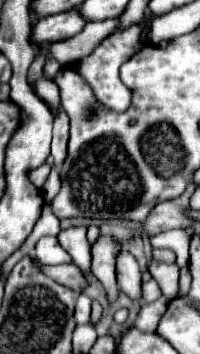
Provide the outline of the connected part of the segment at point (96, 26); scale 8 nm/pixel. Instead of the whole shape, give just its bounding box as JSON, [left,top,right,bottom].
[37,18,119,66]

